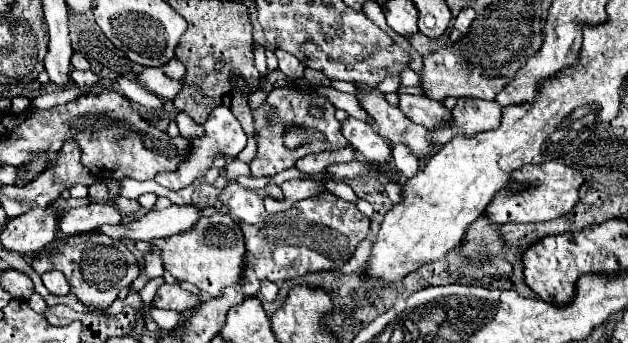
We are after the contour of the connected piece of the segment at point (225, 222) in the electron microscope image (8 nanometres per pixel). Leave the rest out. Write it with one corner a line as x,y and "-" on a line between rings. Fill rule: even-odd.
214,212
210,218
198,220
188,232
136,244
140,252
152,252
154,246
160,250
164,270
168,270
178,282
194,284
206,296
218,298
222,295
222,288
240,282
244,270
244,236
240,226
236,226
228,214

